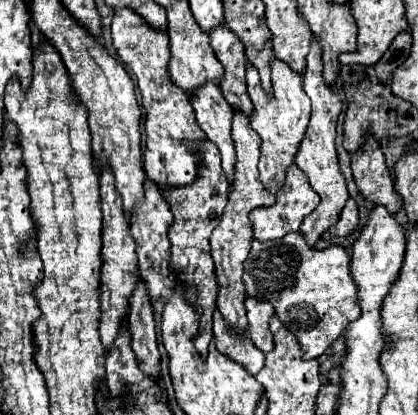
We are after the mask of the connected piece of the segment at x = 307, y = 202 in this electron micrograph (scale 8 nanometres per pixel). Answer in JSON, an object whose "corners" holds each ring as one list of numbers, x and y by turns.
{"corners":[[292,164,290,170,286,172,284,186,276,192,274,206,270,206,270,208,262,206,262,208,250,212,250,222,252,222,252,228,254,228,254,238,266,242,266,240,282,238,288,232,298,232,300,224,304,222,304,218,318,206,318,202,320,202,320,198,312,190,312,186,308,184,308,178,302,174,302,170,296,164]]}

